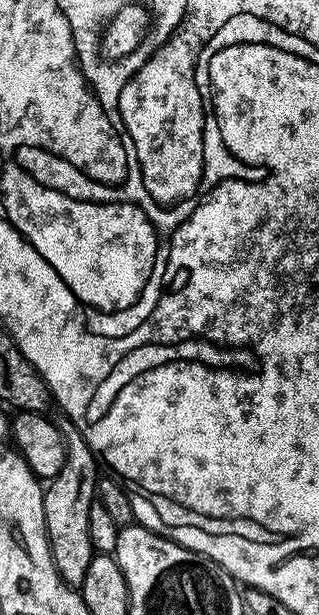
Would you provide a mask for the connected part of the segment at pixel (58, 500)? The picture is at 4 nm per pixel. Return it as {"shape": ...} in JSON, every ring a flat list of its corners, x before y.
{"shape":[[62,410,56,411,53,419,67,443,67,453,61,474,49,481,43,494,47,541,57,574,70,588,78,590,85,582,89,562,97,555,89,538,89,506,97,500,97,481,101,476,101,468,97,463,96,452,85,442,75,423]]}

